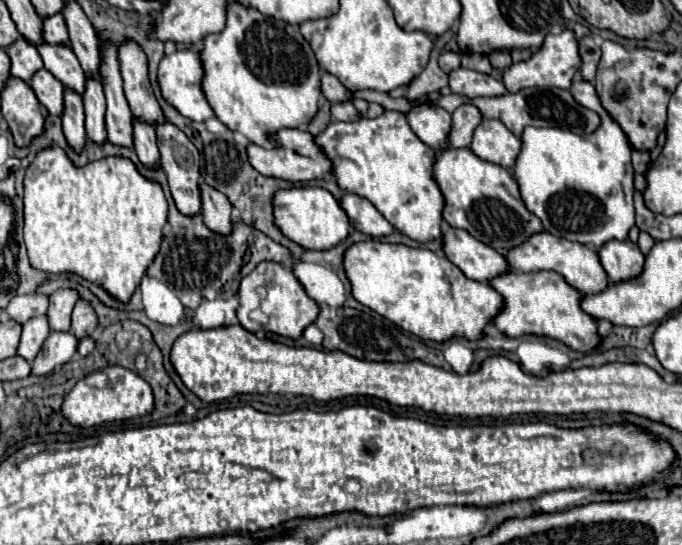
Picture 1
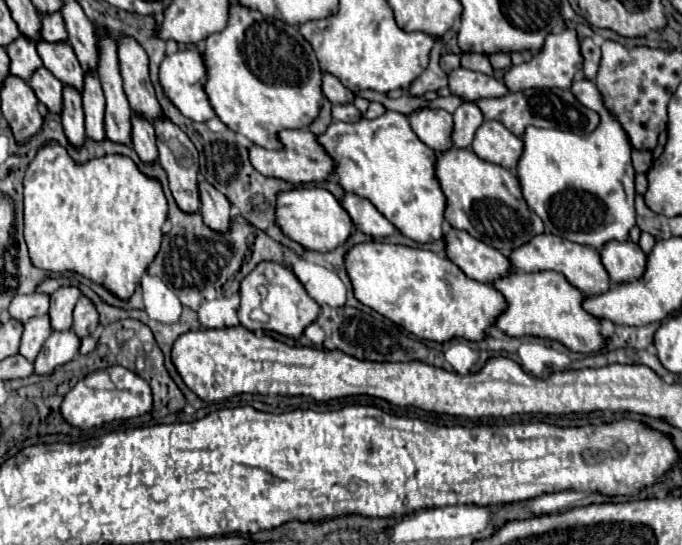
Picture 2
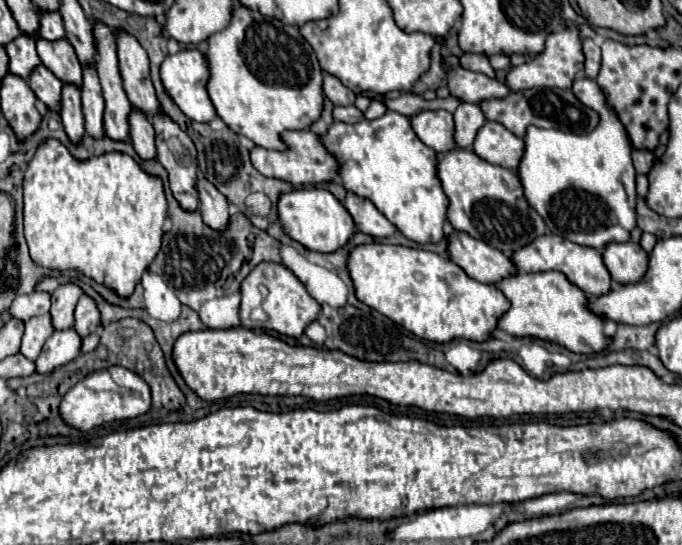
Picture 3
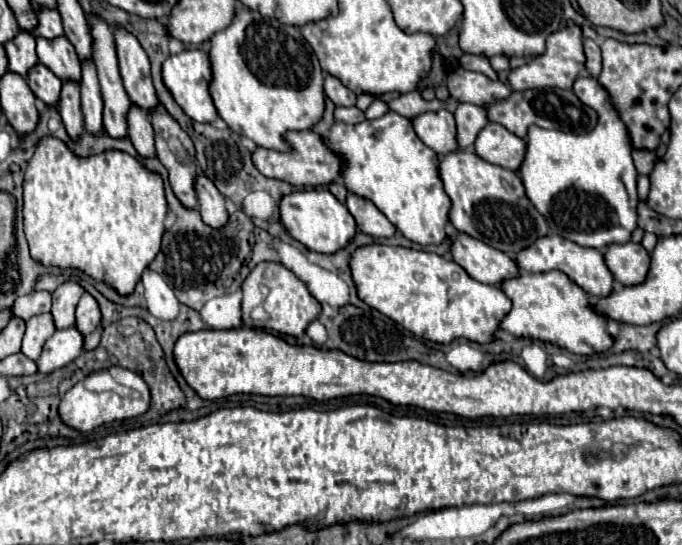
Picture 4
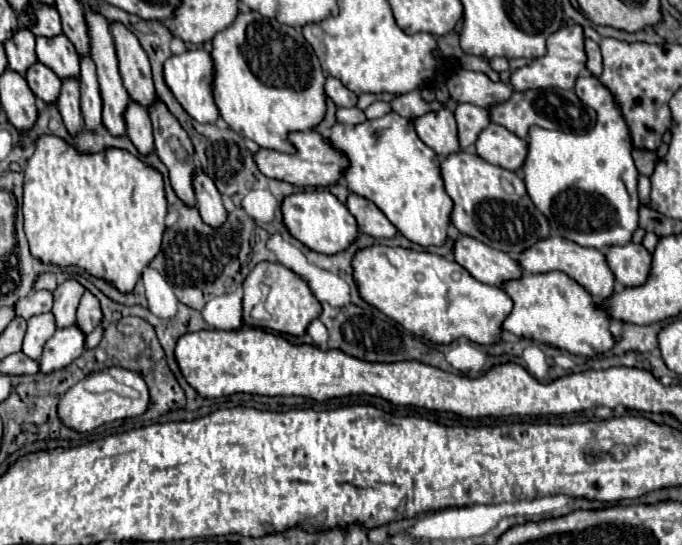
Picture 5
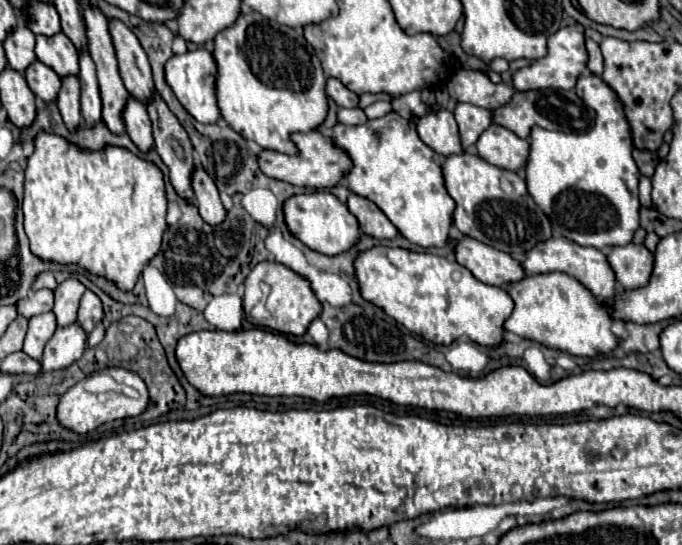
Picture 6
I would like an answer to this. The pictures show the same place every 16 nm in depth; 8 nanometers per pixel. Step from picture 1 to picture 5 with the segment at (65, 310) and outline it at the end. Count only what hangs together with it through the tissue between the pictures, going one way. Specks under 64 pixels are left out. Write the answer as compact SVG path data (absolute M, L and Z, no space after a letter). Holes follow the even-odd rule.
M66 280L54 290L52 314L56 316L58 328L66 328L76 322L76 308L78 308L78 302L84 290L86 288L78 280Z

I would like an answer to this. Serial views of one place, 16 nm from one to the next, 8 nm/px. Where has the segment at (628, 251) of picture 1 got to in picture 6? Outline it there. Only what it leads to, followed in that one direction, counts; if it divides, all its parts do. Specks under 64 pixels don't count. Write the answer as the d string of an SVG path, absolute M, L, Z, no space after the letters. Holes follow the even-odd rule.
M626 244L614 246L608 254L608 262L618 278L622 290L636 290L648 284L654 264L654 254L646 246Z

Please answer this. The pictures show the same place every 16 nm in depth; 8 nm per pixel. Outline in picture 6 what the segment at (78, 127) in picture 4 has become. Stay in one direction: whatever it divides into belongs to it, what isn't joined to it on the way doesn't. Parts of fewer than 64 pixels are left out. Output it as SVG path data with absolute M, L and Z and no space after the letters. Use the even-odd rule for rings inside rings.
M64 76L62 78L62 88L58 92L56 104L60 108L60 114L70 130L76 130L82 122L82 112L80 112L80 82L76 76Z

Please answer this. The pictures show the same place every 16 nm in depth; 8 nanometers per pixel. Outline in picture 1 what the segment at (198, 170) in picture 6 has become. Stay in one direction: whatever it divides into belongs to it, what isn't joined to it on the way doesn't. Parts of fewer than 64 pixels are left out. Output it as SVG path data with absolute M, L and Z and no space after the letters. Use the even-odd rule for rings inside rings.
M206 182L200 184L200 198L202 198L200 214L204 218L204 224L218 234L228 234L232 230L232 216L230 216L232 204L228 202L228 198Z

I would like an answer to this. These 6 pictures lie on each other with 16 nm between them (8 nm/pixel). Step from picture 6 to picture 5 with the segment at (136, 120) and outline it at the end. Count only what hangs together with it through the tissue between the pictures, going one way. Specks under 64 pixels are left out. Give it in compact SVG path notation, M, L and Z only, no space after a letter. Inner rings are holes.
M130 100L124 112L124 120L126 120L126 134L140 150L140 154L150 154L154 150L154 136L152 136L152 122L148 120L148 110L142 104Z

